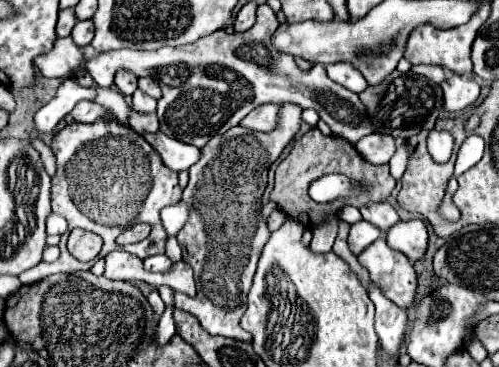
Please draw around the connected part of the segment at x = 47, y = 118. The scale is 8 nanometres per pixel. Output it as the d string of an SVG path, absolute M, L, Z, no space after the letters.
M65 79L59 89L57 89L57 95L37 111L37 115L34 116L35 129L41 131L41 133L53 133L55 131L55 125L83 99L87 101L93 101L97 95L95 89L85 89L81 87L77 81L73 79Z

